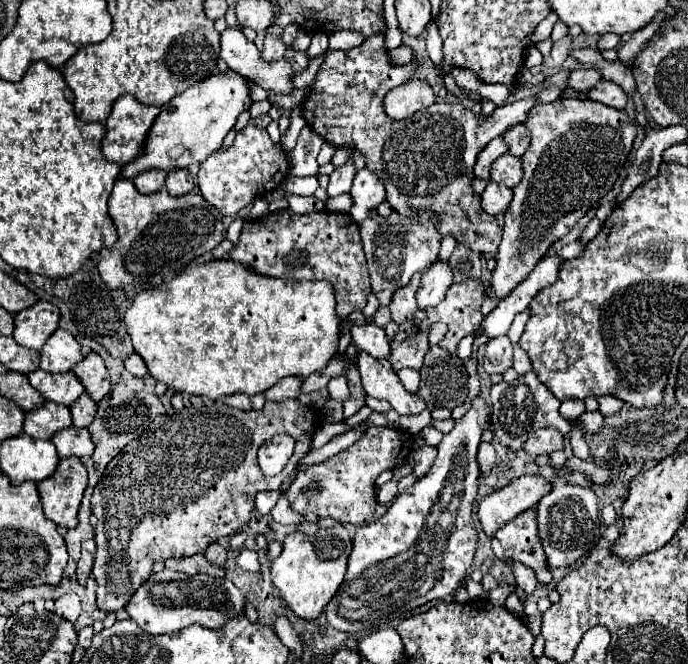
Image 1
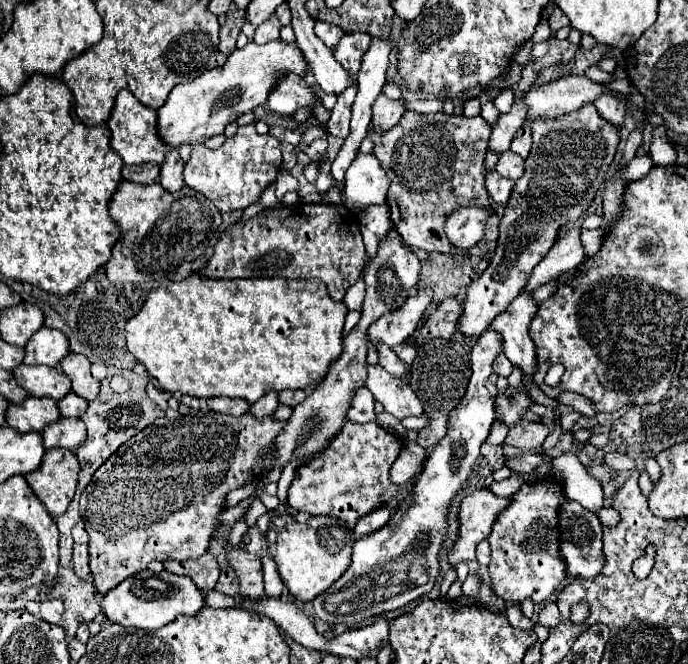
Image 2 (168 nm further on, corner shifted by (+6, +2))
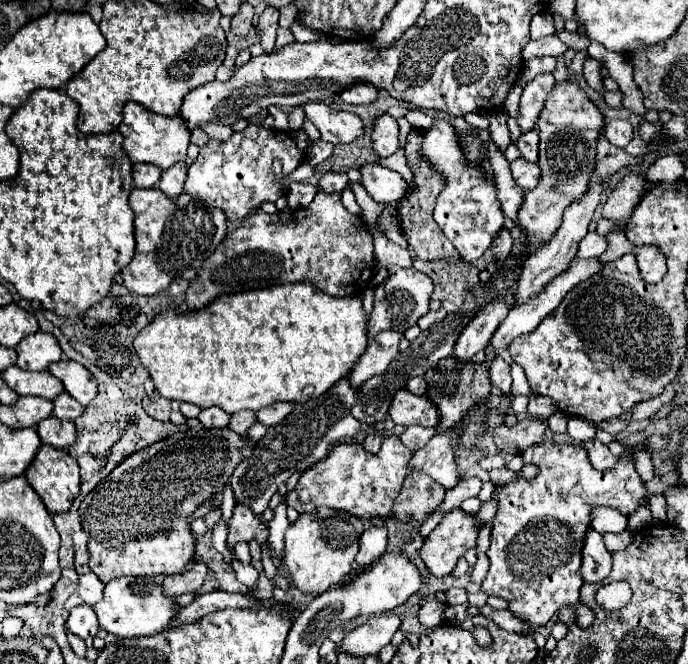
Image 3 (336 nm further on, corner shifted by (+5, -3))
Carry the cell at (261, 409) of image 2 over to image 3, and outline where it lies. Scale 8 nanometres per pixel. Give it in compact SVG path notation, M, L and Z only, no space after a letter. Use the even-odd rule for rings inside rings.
M238 412L238 414L230 416L228 428L232 432L236 432L236 434L244 434L254 422L256 422L256 414L254 412Z

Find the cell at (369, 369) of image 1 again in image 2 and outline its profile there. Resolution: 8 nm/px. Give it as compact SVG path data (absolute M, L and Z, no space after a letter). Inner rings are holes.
M367 365L365 387L373 393L375 401L383 403L385 411L397 419L405 419L409 415L419 417L423 413L423 405L411 387L379 365Z

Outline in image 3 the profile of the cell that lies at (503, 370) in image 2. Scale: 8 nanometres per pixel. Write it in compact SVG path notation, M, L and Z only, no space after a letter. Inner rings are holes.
M496 358L492 368L490 368L490 380L494 386L498 386L504 394L510 392L510 386L512 386L512 376L510 376L510 366L506 360L502 358Z

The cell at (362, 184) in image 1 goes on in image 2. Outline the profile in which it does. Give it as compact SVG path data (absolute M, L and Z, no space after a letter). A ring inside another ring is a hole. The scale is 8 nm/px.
M357 153L355 161L347 169L343 199L345 207L359 213L367 205L381 205L387 197L389 179L383 173L375 155Z

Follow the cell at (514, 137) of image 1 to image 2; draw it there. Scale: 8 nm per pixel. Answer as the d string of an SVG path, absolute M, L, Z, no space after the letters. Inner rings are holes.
M525 123L515 133L515 139L511 141L511 151L517 153L517 155L521 155L525 159L529 155L529 149L531 149L531 125Z

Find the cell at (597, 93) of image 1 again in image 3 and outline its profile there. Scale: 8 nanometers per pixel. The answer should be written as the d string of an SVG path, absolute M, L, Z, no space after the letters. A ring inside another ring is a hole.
M608 120L606 122L606 138L612 146L626 148L626 144L632 140L632 124L628 120Z

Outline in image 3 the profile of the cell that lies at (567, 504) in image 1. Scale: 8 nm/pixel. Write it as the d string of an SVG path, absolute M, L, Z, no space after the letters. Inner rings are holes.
M588 530L582 550L582 578L584 582L602 582L612 570L612 556L604 548L604 540L596 530Z

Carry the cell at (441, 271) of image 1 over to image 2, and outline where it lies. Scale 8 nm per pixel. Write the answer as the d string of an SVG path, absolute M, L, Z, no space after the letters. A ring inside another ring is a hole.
M429 287L417 289L417 295L409 297L403 307L379 317L369 327L369 339L377 347L381 341L389 347L403 343L415 329L423 311L431 305L433 291Z

